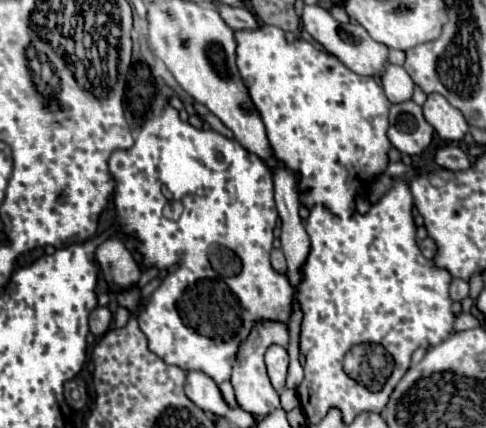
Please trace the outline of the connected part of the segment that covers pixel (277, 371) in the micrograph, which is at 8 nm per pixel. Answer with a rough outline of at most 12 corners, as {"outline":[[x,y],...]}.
{"outline":[[269,346],[265,364],[273,388],[285,388],[287,350]]}

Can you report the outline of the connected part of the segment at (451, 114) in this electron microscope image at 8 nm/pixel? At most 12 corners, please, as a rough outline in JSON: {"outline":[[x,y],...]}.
{"outline":[[429,94],[423,114],[435,132],[459,142],[465,116],[441,94]]}

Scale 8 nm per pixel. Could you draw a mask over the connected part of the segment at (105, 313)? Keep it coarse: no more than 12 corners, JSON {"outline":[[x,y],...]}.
{"outline":[[109,308],[89,314],[89,330],[103,336],[111,324]]}

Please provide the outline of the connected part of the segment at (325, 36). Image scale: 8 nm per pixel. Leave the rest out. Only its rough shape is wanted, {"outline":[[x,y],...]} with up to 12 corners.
{"outline":[[321,6],[301,24],[361,76],[385,72],[389,48],[363,26],[341,24]]}

